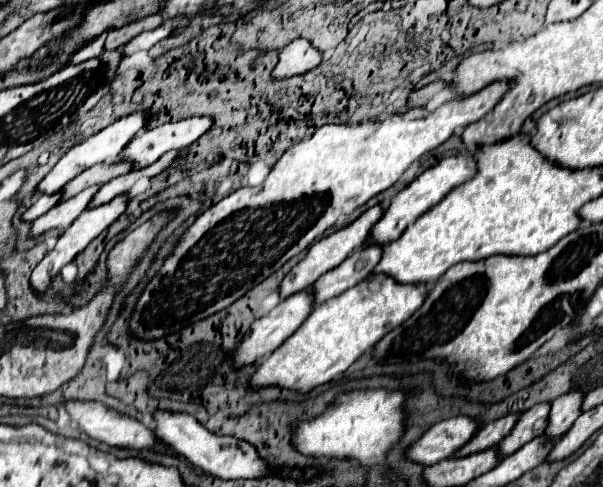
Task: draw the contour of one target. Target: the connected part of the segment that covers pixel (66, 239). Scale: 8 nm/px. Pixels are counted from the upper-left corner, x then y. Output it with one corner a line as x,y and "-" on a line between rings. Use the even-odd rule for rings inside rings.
122,193
122,195
118,195
118,197
114,197
112,201
108,201
108,203
104,203
104,205
98,205
98,207
92,207
92,209
86,209
62,235
60,235
60,239
58,239
58,243
56,243
56,247
36,265
36,269
32,271
32,277
30,277
30,281
32,281
32,287
36,289
36,293
38,295
42,295
44,291
46,291
46,287
48,287
48,283
50,283
50,279
66,265
66,263
70,263
80,251
84,251
86,247
88,247
88,243
96,237
96,235
100,235
106,227
110,227
124,211
126,211
126,207
128,207
128,201
130,201
130,197
128,197
128,193

